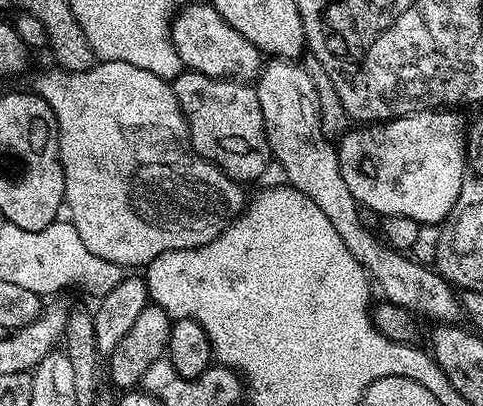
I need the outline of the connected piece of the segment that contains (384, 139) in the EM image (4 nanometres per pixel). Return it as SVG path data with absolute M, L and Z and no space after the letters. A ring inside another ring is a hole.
M425 110L419 114L409 114L403 118L391 118L389 122L380 122L377 124L362 124L357 128L351 128L342 135L337 143L338 159L340 160L340 176L344 176L344 184L348 184L348 192L352 192L352 196L358 201L359 207L375 210L378 216L408 216L418 223L441 223L450 214L450 209L454 206L454 201L458 198L458 186L456 185L456 174L450 171L450 161L461 163L464 158L461 149L454 150L454 145L465 143L467 131L462 128L461 124L454 122L454 118L450 112L442 110Z

